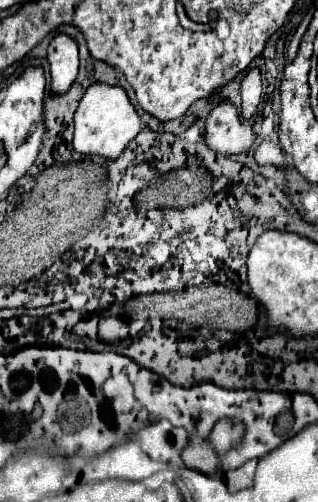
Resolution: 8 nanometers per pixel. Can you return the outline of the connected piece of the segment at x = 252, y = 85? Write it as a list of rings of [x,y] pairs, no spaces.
[[[251,67],[247,71],[247,75],[241,81],[241,89],[239,91],[241,91],[241,97],[243,97],[241,115],[245,119],[249,119],[255,113],[255,109],[257,109],[257,105],[261,101],[261,73],[259,73],[257,67]]]

